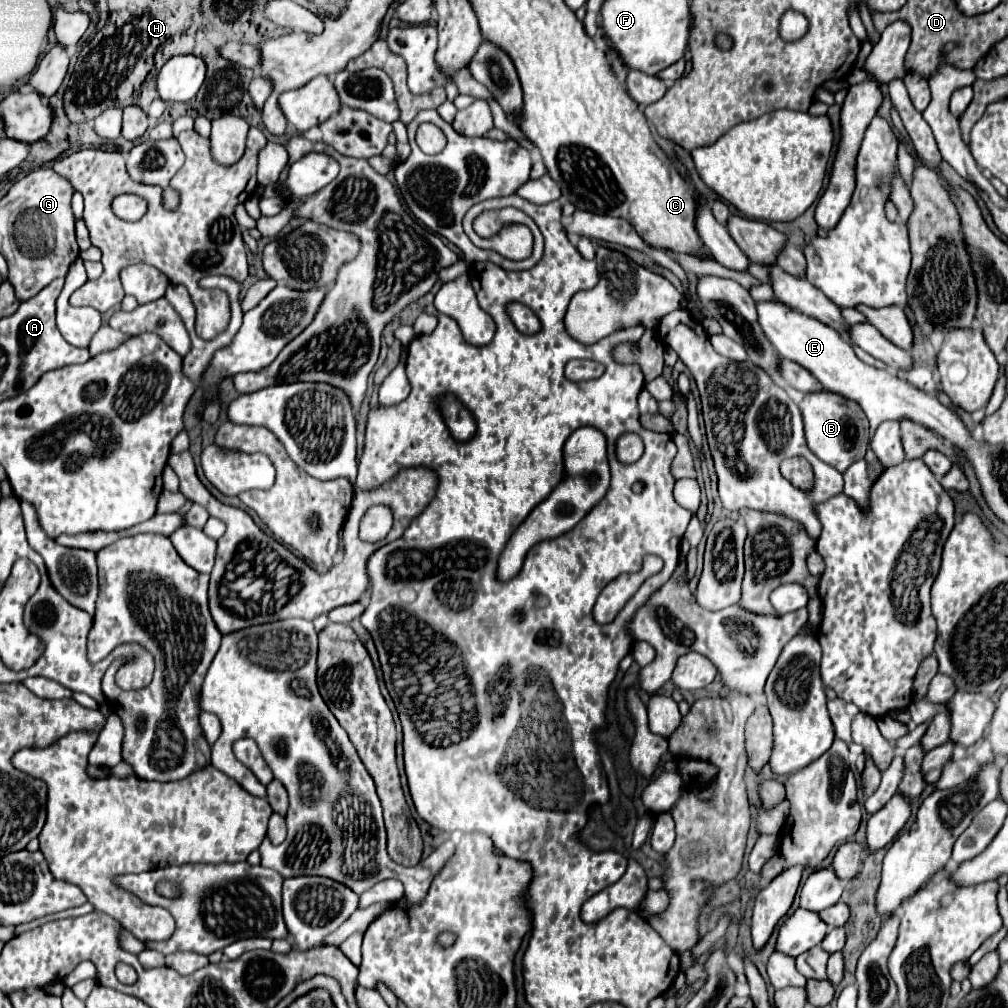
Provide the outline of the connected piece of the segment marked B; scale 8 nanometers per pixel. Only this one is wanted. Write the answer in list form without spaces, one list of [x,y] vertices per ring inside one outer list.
[[[815,392],[807,394],[799,408],[805,422],[807,444],[817,458],[821,458],[839,472],[845,472],[853,462],[863,458],[869,444],[869,422],[867,418],[863,418],[863,410],[859,410],[855,402],[839,394]]]

